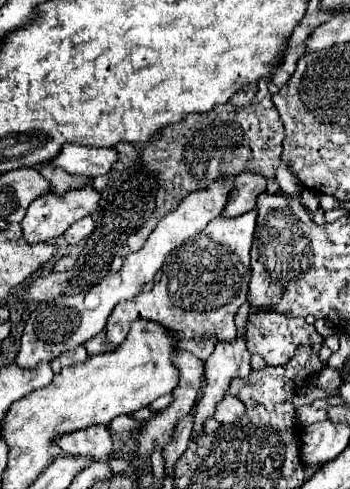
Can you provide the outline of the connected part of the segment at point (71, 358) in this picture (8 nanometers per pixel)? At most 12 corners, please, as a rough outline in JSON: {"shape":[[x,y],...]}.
{"shape":[[85,347],[73,349],[51,363],[59,373],[63,367],[79,365],[87,361]]}

